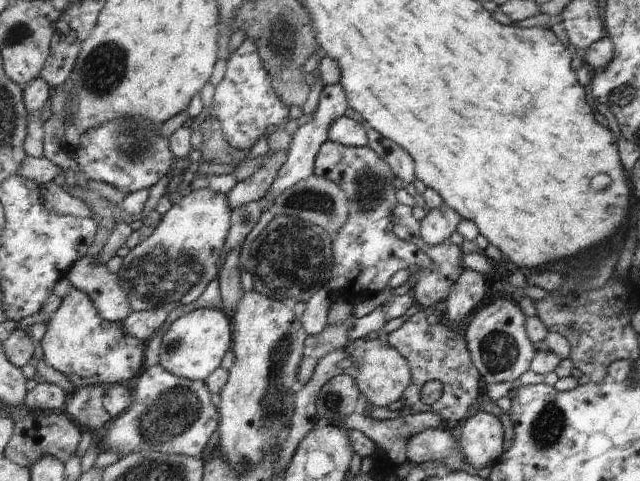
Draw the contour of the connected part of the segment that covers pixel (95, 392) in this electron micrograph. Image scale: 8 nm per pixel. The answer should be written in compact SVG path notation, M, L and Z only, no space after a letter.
M103 385L82 387L71 395L65 411L79 426L85 429L94 430L107 426L114 417L104 403L108 389Z

